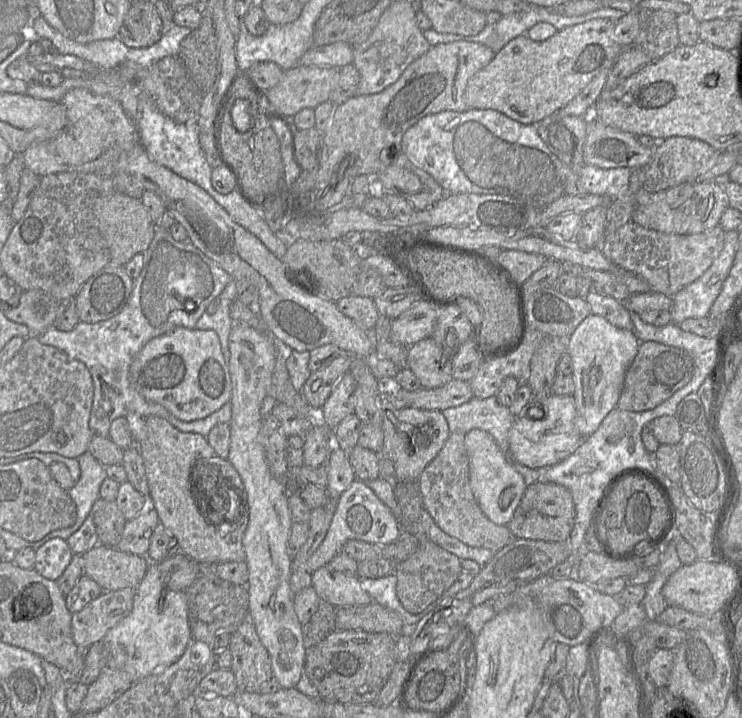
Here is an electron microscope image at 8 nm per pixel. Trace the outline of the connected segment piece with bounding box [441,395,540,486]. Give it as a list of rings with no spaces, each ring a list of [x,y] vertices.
[[[496,395],[488,398],[473,397],[470,401],[456,407],[444,409],[441,413],[448,423],[450,433],[468,433],[472,429],[481,429],[488,432],[493,437],[501,451],[505,454],[509,463],[522,475],[526,486],[530,486],[532,483],[536,483],[540,479],[539,469],[532,469],[519,464],[512,458],[509,450],[508,434],[517,417],[510,412],[508,407],[499,402]]]

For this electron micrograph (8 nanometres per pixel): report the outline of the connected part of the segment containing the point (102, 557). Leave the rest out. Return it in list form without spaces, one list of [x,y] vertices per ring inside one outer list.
[[[98,544],[82,555],[82,563],[84,574],[98,583],[103,591],[116,591],[135,589],[151,562],[145,556]]]

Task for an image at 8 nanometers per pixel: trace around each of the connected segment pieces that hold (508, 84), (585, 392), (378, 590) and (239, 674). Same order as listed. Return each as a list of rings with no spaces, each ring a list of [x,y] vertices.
[[[595,18],[558,31],[552,37],[537,42],[526,34],[509,41],[483,69],[468,81],[464,101],[468,109],[493,109],[522,124],[534,124],[559,111],[577,96],[602,70],[611,68],[623,47],[614,39],[615,22]]]
[[[597,314],[588,315],[567,339],[567,353],[572,359],[572,376],[575,381],[573,394],[576,407],[575,426],[583,437],[589,437],[593,434],[607,414],[617,406],[624,386],[626,371],[634,361],[639,345],[640,340],[634,331],[618,328]]]
[[[395,573],[377,579],[360,579],[361,588],[369,594],[372,601],[396,612],[406,627],[414,627],[426,614],[436,608],[435,601],[418,614],[408,612],[397,598],[396,585]]]
[[[248,618],[231,633],[228,648],[232,654],[231,670],[239,691],[260,692],[262,686],[273,677],[272,664],[254,624]]]

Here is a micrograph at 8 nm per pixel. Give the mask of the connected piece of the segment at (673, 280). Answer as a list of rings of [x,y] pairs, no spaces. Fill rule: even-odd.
[[[629,221],[613,234],[603,236],[600,249],[617,266],[644,278],[650,291],[673,297],[701,277],[719,256],[724,247],[724,233],[720,226],[716,226],[698,234],[667,234]]]

